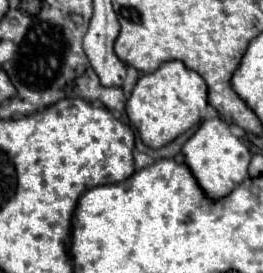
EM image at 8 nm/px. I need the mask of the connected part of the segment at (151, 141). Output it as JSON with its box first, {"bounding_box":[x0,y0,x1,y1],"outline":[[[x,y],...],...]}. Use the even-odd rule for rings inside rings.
{"bounding_box":[127,60,207,148],"outline":[[[171,60],[161,64],[155,72],[143,74],[129,100],[127,100],[127,116],[129,122],[137,128],[141,140],[149,148],[161,148],[173,142],[179,134],[187,132],[201,120],[201,110],[207,106],[207,84],[205,80],[191,68],[187,68],[179,60]]]}

